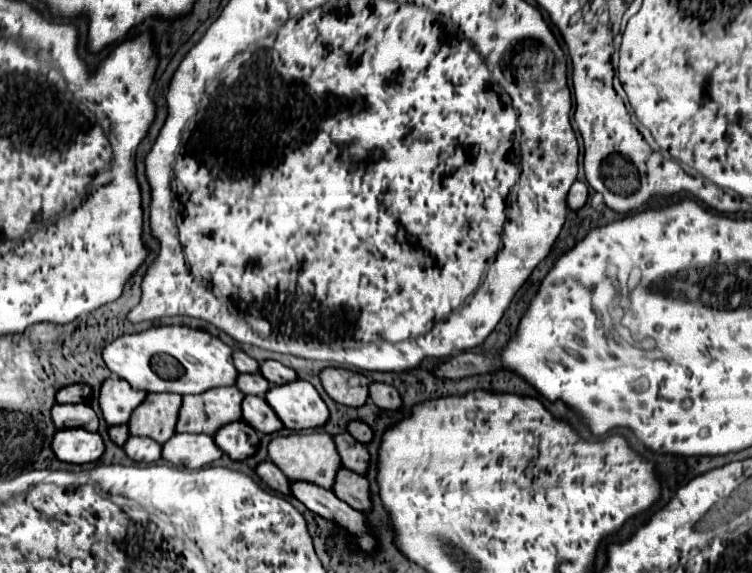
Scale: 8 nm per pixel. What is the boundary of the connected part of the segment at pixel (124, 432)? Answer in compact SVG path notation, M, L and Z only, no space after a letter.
M120 424L120 426L110 426L110 428L108 428L108 434L110 434L112 442L118 444L118 446L122 446L122 444L126 442L126 438L130 436L130 434L128 434L128 426L124 426L124 424Z

